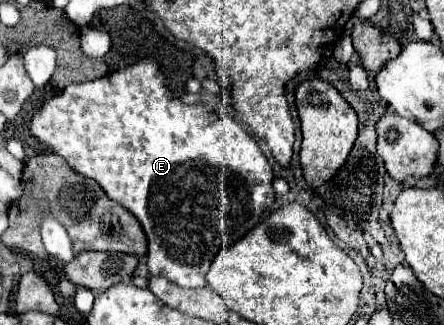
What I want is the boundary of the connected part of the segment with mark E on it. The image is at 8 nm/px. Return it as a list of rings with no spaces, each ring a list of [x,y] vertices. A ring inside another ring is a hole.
[[[140,59],[134,65],[128,65],[126,69],[120,71],[112,71],[100,79],[92,79],[92,81],[80,81],[80,83],[72,83],[66,89],[62,89],[58,95],[50,97],[48,101],[44,101],[42,109],[32,117],[30,121],[30,133],[42,143],[48,145],[52,149],[54,155],[66,159],[66,163],[78,171],[80,175],[86,175],[90,179],[94,179],[104,193],[114,199],[116,203],[120,203],[122,207],[126,207],[140,223],[142,229],[148,237],[148,253],[146,253],[146,265],[150,269],[150,275],[162,275],[166,279],[170,279],[172,283],[186,287],[186,289],[196,289],[196,287],[204,287],[206,285],[206,273],[214,261],[214,257],[230,247],[232,243],[236,243],[238,239],[242,239],[250,229],[254,229],[264,211],[274,203],[274,189],[272,189],[272,165],[268,163],[268,159],[264,157],[258,141],[248,135],[234,119],[224,117],[224,115],[216,115],[212,109],[208,109],[202,103],[196,105],[188,105],[184,103],[180,97],[172,95],[172,89],[168,87],[168,75],[166,69],[162,67],[162,63],[158,59]]]

